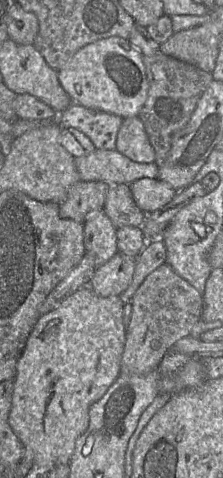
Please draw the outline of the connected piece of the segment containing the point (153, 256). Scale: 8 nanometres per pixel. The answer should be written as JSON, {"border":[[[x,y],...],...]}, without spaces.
{"border":[[[162,239],[147,240],[147,244],[136,260],[135,271],[129,287],[120,295],[123,303],[130,303],[145,278],[166,263],[166,247]]]}

